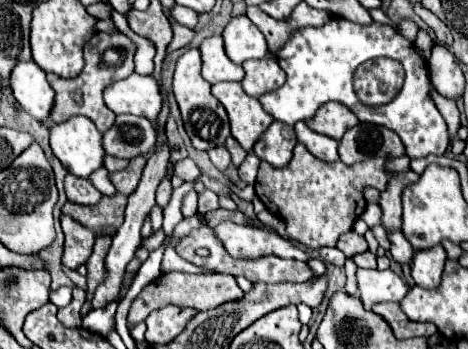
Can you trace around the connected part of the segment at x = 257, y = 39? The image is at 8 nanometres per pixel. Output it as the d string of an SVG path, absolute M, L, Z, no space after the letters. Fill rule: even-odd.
M247 16L233 18L223 30L223 40L225 52L235 64L243 64L253 58L265 58L269 54L265 36Z

